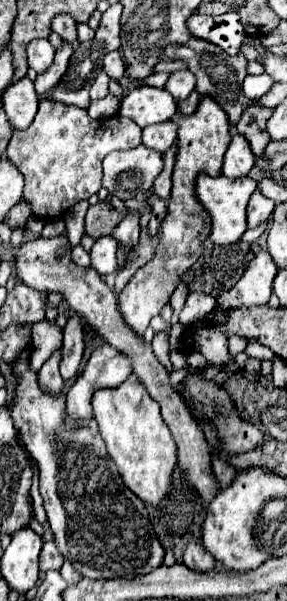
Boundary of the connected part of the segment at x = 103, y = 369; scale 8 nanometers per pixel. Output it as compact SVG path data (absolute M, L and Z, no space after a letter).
M101 344L93 350L85 370L81 372L81 376L75 380L75 384L67 390L67 404L65 404L65 420L63 426L67 432L73 432L77 428L83 426L83 422L93 418L93 408L91 408L91 398L99 388L117 388L123 380L127 380L127 376L131 374L129 368L129 360L125 360L125 356L121 356L121 352L117 352L115 348L111 348L109 344Z

